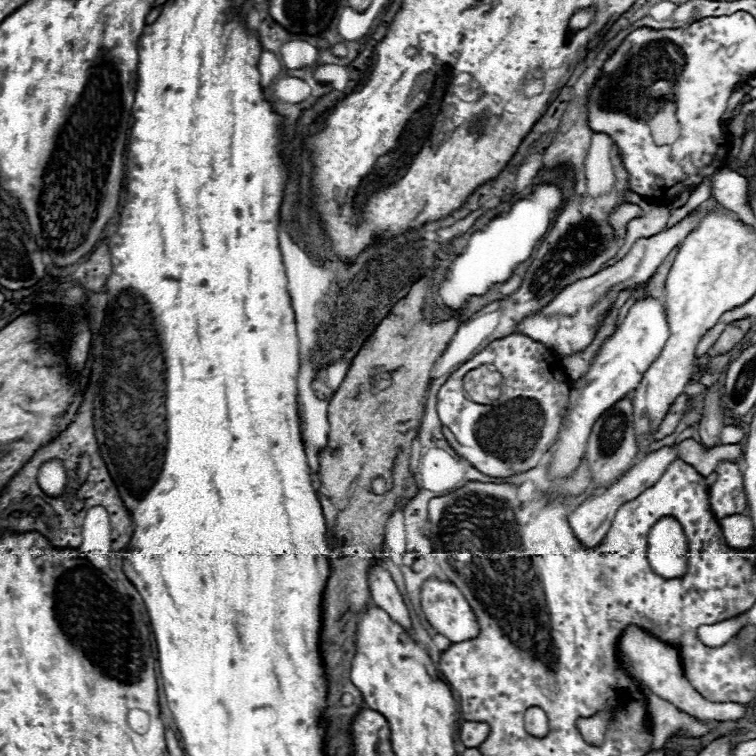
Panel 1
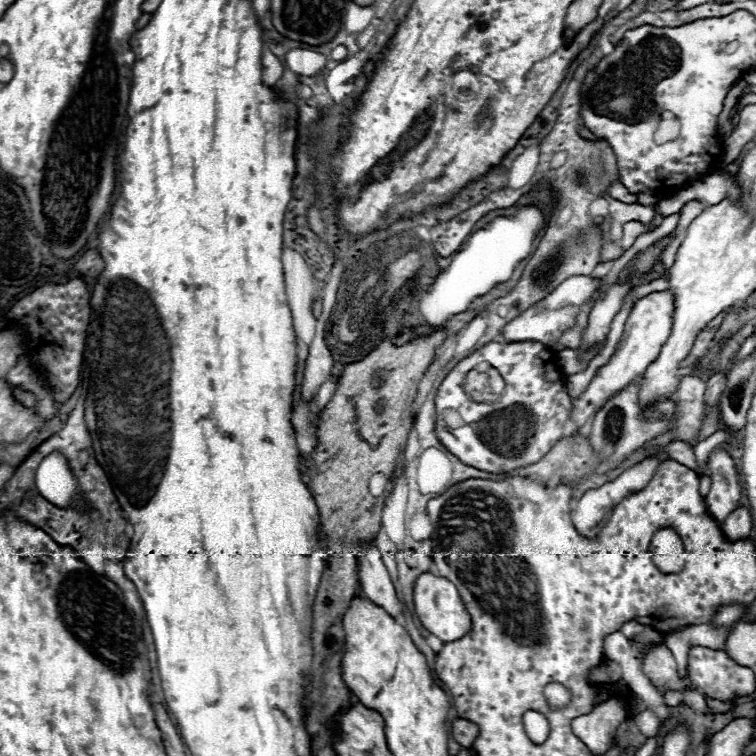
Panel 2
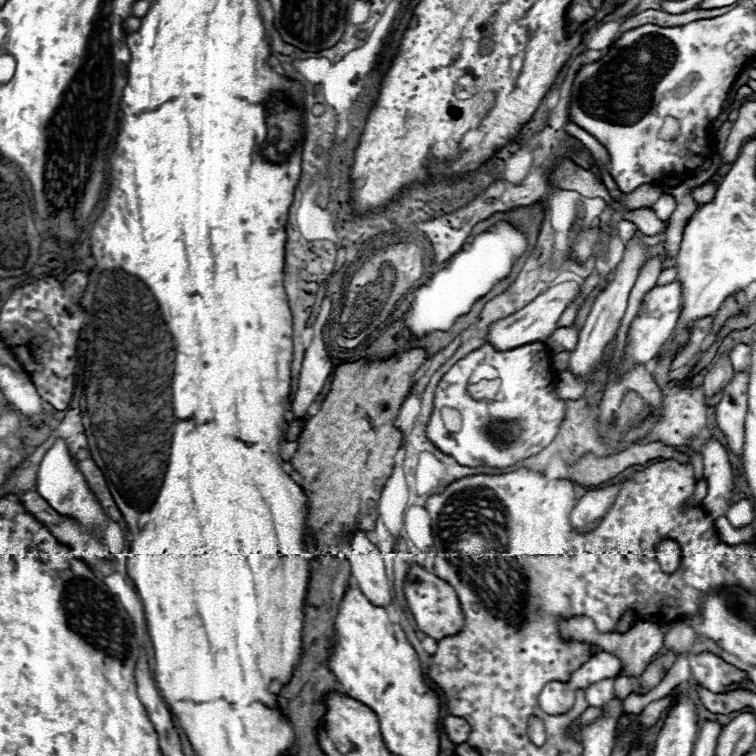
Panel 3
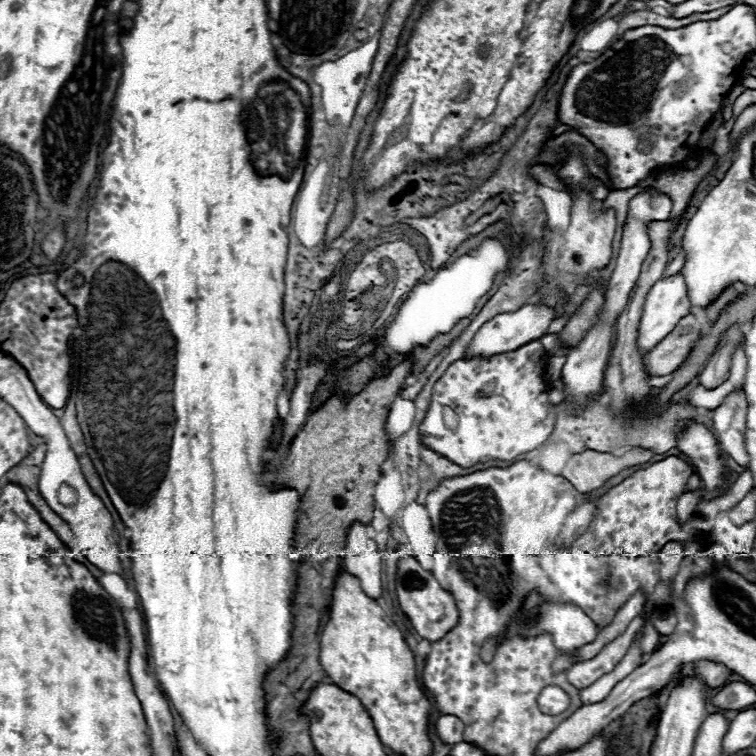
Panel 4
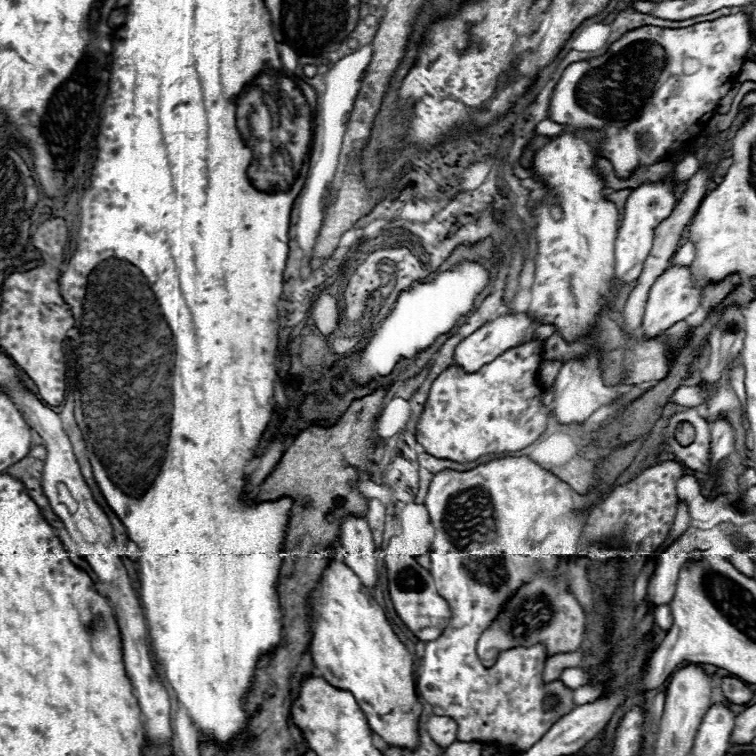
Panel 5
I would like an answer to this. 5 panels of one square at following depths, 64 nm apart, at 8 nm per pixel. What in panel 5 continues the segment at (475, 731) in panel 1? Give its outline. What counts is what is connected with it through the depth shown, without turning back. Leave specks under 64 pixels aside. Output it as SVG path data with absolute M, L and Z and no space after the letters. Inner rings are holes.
M432 716L426 724L426 730L430 732L432 740L442 746L448 748L452 742L456 742L456 732L458 732L458 724L454 718L448 716Z

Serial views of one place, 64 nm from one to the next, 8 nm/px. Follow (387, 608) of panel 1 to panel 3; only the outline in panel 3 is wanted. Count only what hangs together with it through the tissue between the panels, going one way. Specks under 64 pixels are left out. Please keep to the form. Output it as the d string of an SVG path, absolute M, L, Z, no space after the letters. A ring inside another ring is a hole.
M364 532L354 534L348 558L352 566L352 582L360 588L360 592L376 606L390 606L392 594L384 570L384 560L380 552L368 542Z

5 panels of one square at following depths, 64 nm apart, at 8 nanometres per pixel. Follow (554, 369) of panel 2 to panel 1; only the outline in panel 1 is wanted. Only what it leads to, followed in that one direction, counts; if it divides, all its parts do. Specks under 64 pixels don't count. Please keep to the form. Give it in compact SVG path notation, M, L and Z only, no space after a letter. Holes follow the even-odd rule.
M510 334L490 342L450 374L438 392L438 416L442 426L454 434L454 440L448 442L462 458L470 460L486 476L508 478L534 468L556 442L562 410L568 404L568 390L570 378L556 352L524 334ZM480 364L492 364L504 378L502 386L506 388L492 404L476 404L464 398L462 378Z

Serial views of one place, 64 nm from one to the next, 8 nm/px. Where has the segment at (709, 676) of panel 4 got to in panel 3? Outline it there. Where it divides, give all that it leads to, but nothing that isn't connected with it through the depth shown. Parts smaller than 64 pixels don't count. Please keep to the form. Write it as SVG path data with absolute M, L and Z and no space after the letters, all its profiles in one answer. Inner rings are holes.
M712 652L692 654L690 668L692 668L692 678L714 694L724 694L732 686L744 686L748 682L746 672L724 662L720 656Z

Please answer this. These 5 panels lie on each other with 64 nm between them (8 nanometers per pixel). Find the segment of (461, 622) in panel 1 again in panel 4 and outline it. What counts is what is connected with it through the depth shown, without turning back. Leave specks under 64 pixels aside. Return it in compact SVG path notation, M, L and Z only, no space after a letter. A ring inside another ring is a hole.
M402 556L398 562L398 578L396 578L396 592L398 592L398 600L400 600L400 608L402 612L410 618L414 630L426 638L426 640L440 640L444 634L448 634L448 630L452 630L458 622L458 610L456 610L456 602L452 598L450 592L446 592L436 578L424 570L418 560L410 558L410 556Z

